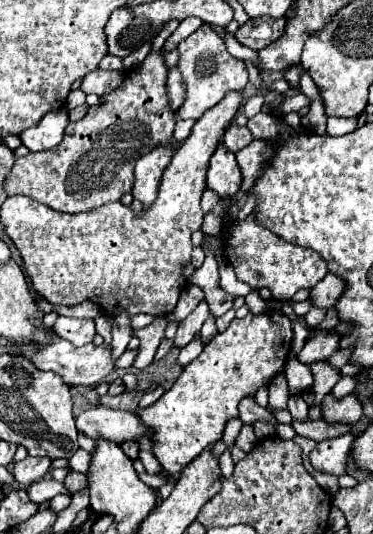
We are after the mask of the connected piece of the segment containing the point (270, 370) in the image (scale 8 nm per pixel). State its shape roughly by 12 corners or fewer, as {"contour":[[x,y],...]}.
{"contour":[[235,318],[151,408],[177,480],[283,370],[293,324]]}

